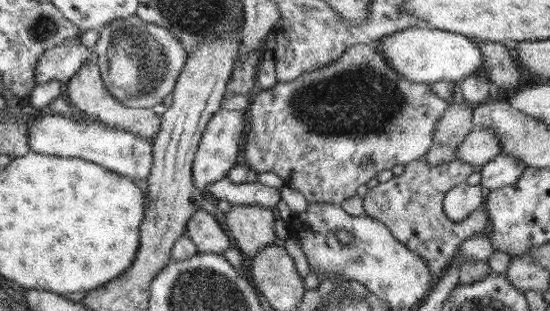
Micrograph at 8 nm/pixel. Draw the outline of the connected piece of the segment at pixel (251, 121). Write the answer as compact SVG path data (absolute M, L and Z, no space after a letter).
M358 44L346 49L336 62L321 66L306 74L300 75L297 79L286 82L277 82L270 89L258 87L250 98L250 104L246 108L246 130L244 140L240 147L241 162L257 173L273 172L283 179L285 186L302 192L309 203L321 203L323 200L331 201L333 204L341 204L344 199L356 195L359 185L365 185L370 179L376 178L380 171L390 169L394 165L405 165L423 158L433 145L435 124L449 107L451 101L438 97L431 91L431 84L415 83L405 79L397 73L384 58L384 55L373 46Z

